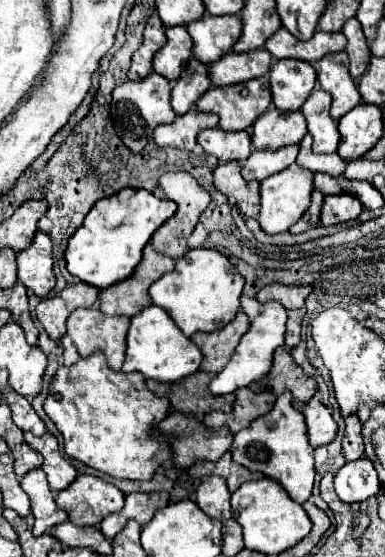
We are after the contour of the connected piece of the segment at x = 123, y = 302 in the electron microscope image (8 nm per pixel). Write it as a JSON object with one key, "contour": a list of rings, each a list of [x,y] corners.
{"contour":[[[147,243],[143,261],[133,271],[133,275],[101,291],[101,311],[107,315],[137,315],[141,309],[151,305],[151,299],[147,295],[151,283],[161,279],[161,275],[167,271],[173,271],[173,267],[175,261],[171,257],[155,251],[151,243]]]}

